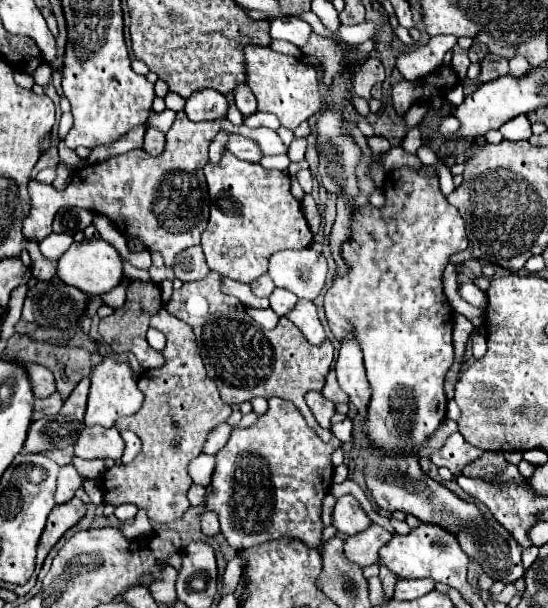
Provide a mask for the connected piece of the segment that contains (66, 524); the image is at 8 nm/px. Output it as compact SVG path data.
M72 497L68 503L56 505L48 517L48 525L40 537L38 543L38 557L36 557L36 571L42 567L42 561L46 559L48 551L56 545L56 541L70 529L74 527L86 513L84 503L78 497Z

